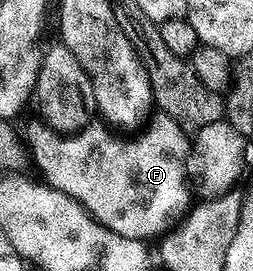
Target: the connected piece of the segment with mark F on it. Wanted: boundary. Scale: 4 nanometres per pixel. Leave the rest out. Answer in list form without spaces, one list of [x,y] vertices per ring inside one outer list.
[[[157,111],[143,125],[144,133],[137,140],[119,136],[116,133],[119,131],[104,122],[87,124],[81,132],[71,134],[55,132],[43,122],[35,123],[28,128],[28,148],[40,171],[39,179],[48,187],[76,200],[98,223],[114,230],[114,234],[122,234],[122,238],[151,241],[151,236],[159,237],[169,227],[168,220],[175,221],[189,207],[184,164],[188,160],[190,136],[166,113]]]

